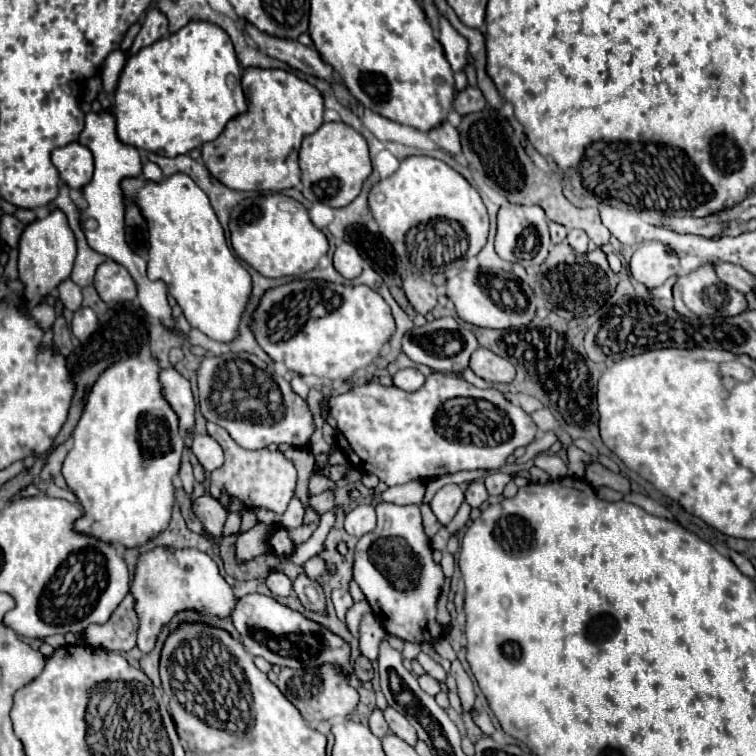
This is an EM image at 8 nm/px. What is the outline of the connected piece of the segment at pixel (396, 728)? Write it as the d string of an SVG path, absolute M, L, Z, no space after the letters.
M387 706L387 708L383 710L383 716L385 716L385 720L387 720L387 724L389 724L389 728L391 728L393 734L397 734L401 740L405 740L405 742L411 744L411 746L415 744L417 734L415 734L415 730L411 728L411 724L407 722L407 718L405 718L401 712L397 712L395 708Z

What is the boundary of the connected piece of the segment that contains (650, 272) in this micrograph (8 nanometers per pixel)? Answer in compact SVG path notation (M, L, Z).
M643 242L629 262L631 276L653 290L667 278L679 274L679 258L669 254L661 242Z

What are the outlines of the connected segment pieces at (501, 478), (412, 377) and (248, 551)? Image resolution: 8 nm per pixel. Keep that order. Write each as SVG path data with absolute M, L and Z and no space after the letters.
M493 470L485 476L485 486L489 490L491 496L501 496L503 494L503 488L513 480L511 474L505 474L501 470Z
M405 368L393 374L393 384L405 392L415 392L425 384L425 376L415 368Z
M259 522L249 532L239 534L239 538L237 538L237 560L247 562L247 560L253 560L261 554L269 554L271 552L271 546L269 546L271 530L273 530L271 526Z

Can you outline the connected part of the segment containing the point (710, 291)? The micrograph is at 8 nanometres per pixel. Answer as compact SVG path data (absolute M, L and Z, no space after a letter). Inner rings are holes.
M705 262L703 266L699 266L695 272L687 274L687 276L679 276L677 284L673 286L673 298L675 298L675 310L681 316L737 316L739 312L745 310L747 302L745 296L729 286L725 286L717 274L713 272L713 266L709 262Z

